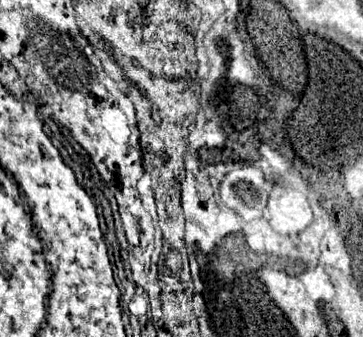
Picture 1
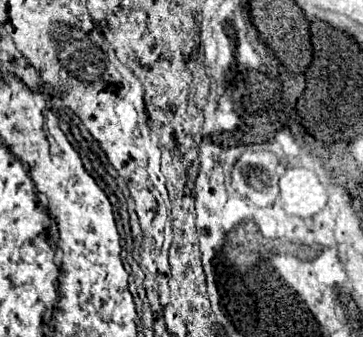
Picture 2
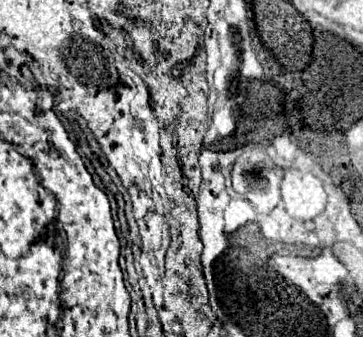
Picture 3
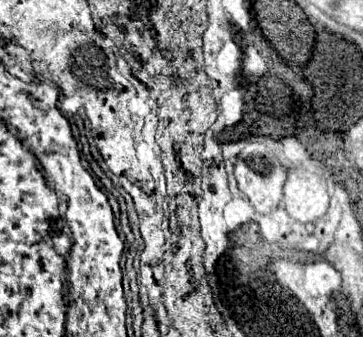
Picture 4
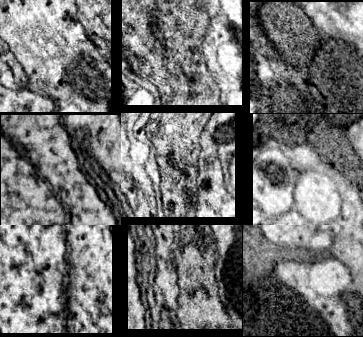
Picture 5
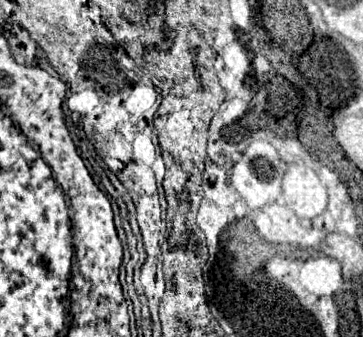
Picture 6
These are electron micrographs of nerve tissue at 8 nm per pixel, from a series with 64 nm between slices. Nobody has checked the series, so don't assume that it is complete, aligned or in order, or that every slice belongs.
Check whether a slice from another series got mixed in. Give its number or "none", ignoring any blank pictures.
none

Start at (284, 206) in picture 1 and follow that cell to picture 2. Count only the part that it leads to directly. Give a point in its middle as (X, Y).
(303, 194)

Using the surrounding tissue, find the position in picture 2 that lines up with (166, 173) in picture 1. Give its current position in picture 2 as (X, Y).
(177, 156)

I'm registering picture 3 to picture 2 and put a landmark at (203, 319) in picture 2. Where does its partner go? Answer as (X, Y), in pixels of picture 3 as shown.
(201, 317)

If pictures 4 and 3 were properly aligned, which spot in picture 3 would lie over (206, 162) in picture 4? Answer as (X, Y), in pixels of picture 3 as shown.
(205, 169)

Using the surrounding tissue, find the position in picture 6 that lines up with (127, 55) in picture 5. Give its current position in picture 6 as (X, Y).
(128, 48)

